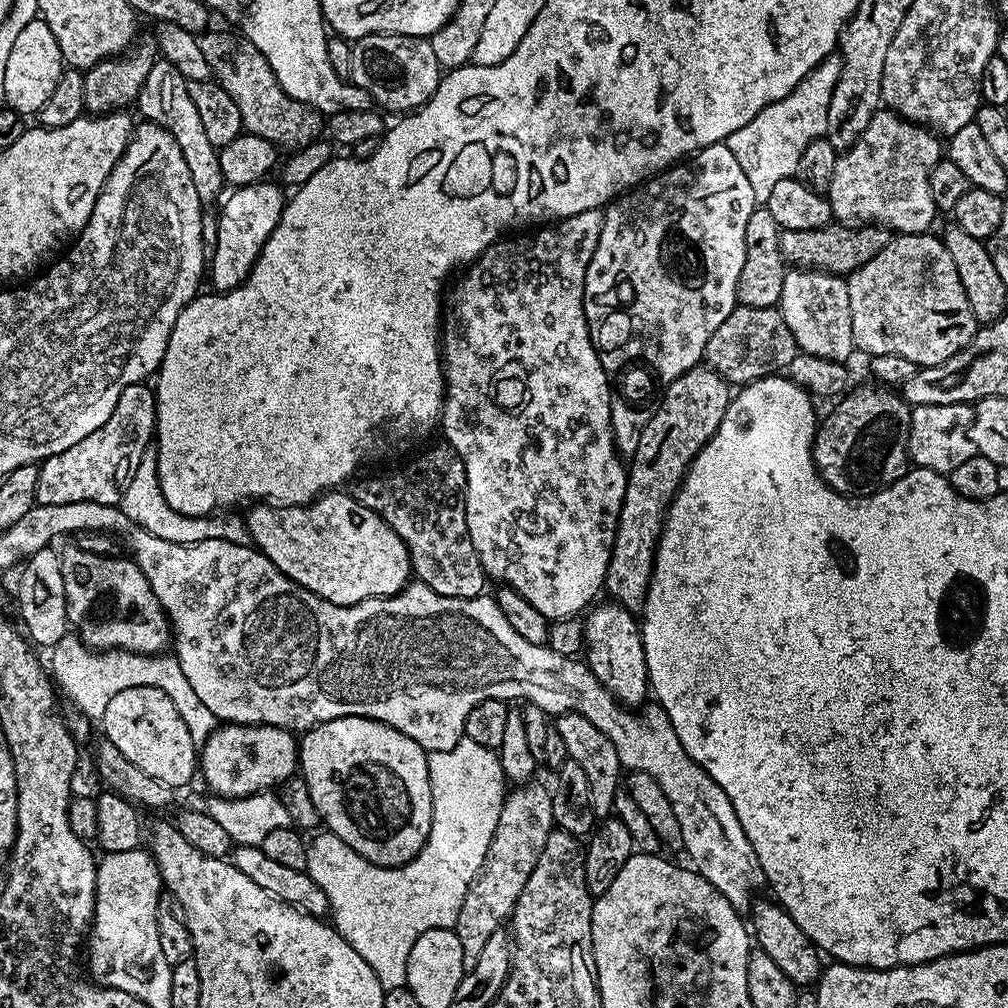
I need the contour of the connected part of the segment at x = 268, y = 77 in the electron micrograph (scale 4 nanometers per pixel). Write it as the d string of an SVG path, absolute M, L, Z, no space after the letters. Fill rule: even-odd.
M232 30L212 31L205 31L199 37L202 55L206 62L210 62L210 70L216 83L223 86L230 98L234 98L238 114L242 114L244 131L266 138L280 150L297 150L316 140L322 132L321 113L308 104L290 98L286 90L282 90L278 78L274 78L258 46Z

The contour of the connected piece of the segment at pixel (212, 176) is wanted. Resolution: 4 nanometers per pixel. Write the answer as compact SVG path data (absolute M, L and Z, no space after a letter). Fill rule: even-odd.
M163 58L157 59L150 74L146 74L146 82L140 91L138 109L140 108L141 114L144 115L141 117L147 123L162 126L178 142L178 148L186 158L186 166L190 166L190 179L194 181L194 190L198 190L201 205L212 206L216 199L221 199L226 183L219 165L219 151L210 142L210 138L206 138L206 130L202 130L202 118L190 98L188 81L180 73L178 66Z

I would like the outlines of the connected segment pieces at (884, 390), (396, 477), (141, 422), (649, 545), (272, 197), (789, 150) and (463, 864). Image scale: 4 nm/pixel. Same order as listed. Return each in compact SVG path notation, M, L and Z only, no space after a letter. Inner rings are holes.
M884 386L853 387L835 401L836 409L819 421L812 457L820 479L843 496L870 496L889 488L909 471L908 439L912 408L901 393Z
M450 446L432 448L397 472L368 476L354 489L362 506L374 510L402 538L421 584L454 598L474 598L485 591L486 573L466 526L466 470Z
M147 383L126 386L118 398L118 406L114 406L114 414L94 434L86 434L82 442L70 446L70 450L62 450L49 460L40 464L38 474L38 490L36 503L46 506L62 506L62 502L102 502L119 505L124 499L124 492L138 470L138 462L142 462L142 454L153 443L156 431L156 393Z
M697 366L686 370L678 378L667 381L664 397L660 405L655 405L650 422L646 422L646 430L642 430L642 439L638 441L638 450L630 458L627 465L628 481L626 494L622 502L622 510L616 527L616 537L612 547L612 557L608 573L604 579L604 588L609 592L611 599L629 610L643 609L644 599L650 586L652 577L652 563L656 561L656 544L664 526L664 516L668 513L668 506L676 496L680 484L684 481L692 460L708 444L708 439L716 433L722 418L728 409L730 399L730 385L723 380L714 369L707 366Z
M261 182L227 193L223 201L224 209L219 209L218 247L214 249L214 258L210 262L210 276L217 293L229 292L240 287L247 280L254 262L259 258L262 246L270 238L274 226L278 226L280 215L286 203L286 192L279 183Z
M839 55L827 56L813 72L802 78L802 82L798 82L798 86L794 86L794 90L790 90L790 94L763 108L757 116L750 118L750 122L746 122L746 126L742 126L742 130L734 130L734 134L728 136L726 143L730 154L738 158L738 166L742 166L750 186L754 186L757 205L767 205L774 186L796 176L802 150L824 136L830 97L841 74Z
M467 738L450 750L428 753L428 777L432 825L422 850L410 863L400 868L372 864L327 830L307 841L306 871L322 886L336 931L362 954L386 990L405 987L407 958L420 934L435 928L455 929L462 898L490 850L506 795L499 755Z

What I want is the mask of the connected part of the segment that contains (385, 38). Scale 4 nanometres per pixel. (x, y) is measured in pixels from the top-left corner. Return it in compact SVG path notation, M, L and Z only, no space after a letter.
M379 32L364 36L352 44L351 83L366 90L366 94L370 94L373 105L379 106L385 113L408 114L413 110L419 110L434 94L434 90L440 84L441 75L442 69L438 58L434 58L431 39L423 36L393 36L391 32Z

